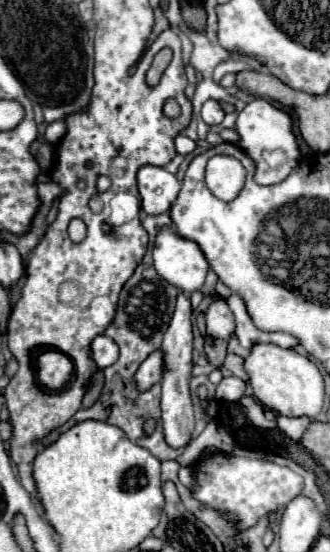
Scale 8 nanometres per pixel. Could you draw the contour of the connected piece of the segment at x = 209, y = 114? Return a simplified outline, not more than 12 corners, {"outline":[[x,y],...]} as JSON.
{"outline":[[217,100],[203,104],[201,118],[209,126],[223,122],[223,108]]}

